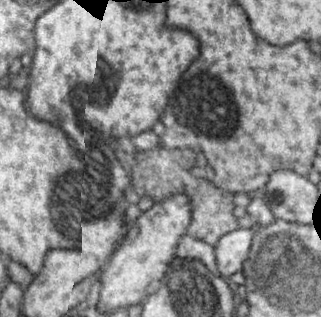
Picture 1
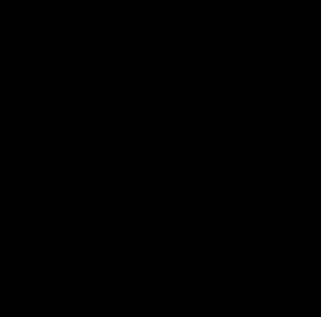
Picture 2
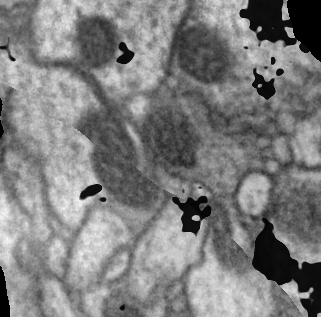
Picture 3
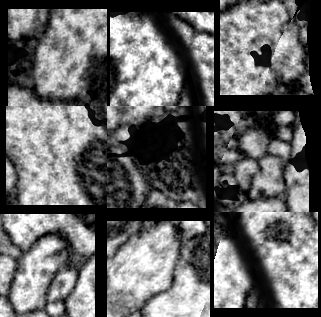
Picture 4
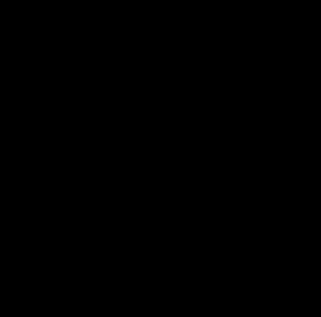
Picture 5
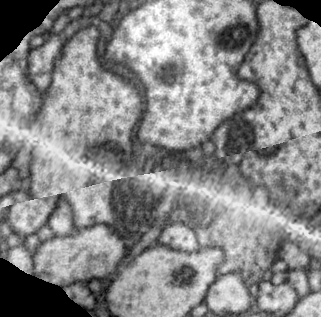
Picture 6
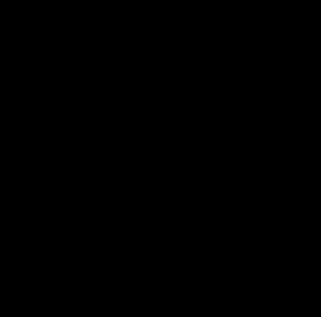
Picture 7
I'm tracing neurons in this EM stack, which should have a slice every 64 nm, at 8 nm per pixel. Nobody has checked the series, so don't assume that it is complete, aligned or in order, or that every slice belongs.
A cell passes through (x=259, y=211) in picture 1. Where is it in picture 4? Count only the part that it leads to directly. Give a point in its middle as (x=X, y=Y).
(x=247, y=168)

